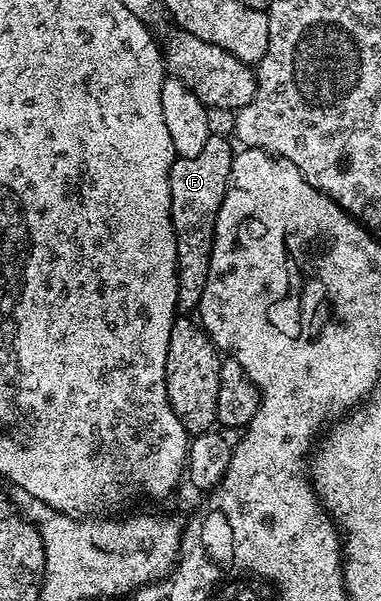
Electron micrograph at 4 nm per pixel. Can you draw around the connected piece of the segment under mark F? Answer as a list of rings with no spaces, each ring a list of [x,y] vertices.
[[[210,137],[208,143],[204,143],[204,148],[200,155],[191,157],[175,156],[170,174],[168,175],[168,187],[170,188],[170,218],[174,224],[174,238],[178,249],[198,249],[194,253],[184,253],[178,251],[178,257],[194,257],[194,259],[178,259],[178,284],[194,285],[201,287],[208,279],[208,267],[210,266],[210,252],[214,242],[214,224],[218,218],[218,208],[220,203],[224,203],[224,195],[228,187],[228,179],[232,171],[232,163],[236,152],[235,146],[230,146],[231,142],[224,137]]]

